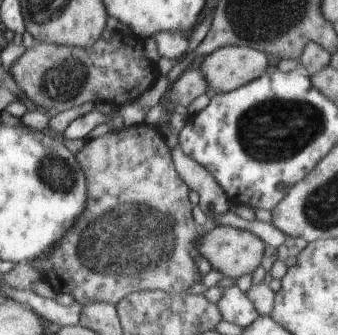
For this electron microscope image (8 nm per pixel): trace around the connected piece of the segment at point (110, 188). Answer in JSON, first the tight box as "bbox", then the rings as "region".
{"bbox":[31,122,202,306],"region":[[[145,122],[139,125],[125,127],[121,131],[112,131],[111,134],[105,134],[105,136],[95,138],[95,140],[91,139],[86,142],[83,150],[76,154],[76,160],[85,174],[88,189],[88,200],[85,211],[78,218],[78,222],[73,226],[73,229],[68,231],[65,239],[51,255],[31,263],[34,268],[40,271],[43,280],[51,284],[57,294],[68,293],[75,298],[77,303],[83,306],[100,301],[116,306],[125,296],[128,296],[134,291],[161,290],[169,293],[187,293],[189,288],[202,280],[201,274],[199,274],[199,270],[195,266],[195,260],[191,256],[191,249],[195,246],[195,242],[197,242],[199,236],[201,236],[201,228],[193,219],[194,206],[191,204],[191,200],[189,200],[189,186],[177,175],[170,152],[171,150],[168,148],[162,132],[155,128],[155,126]]]}

